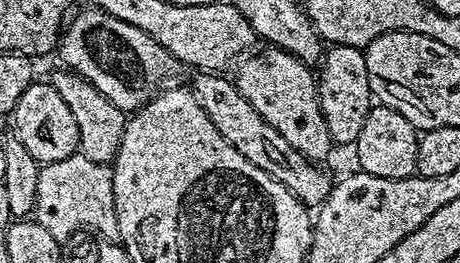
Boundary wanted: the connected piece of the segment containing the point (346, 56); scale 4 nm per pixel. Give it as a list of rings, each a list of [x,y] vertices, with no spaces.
[[[344,44],[328,47],[317,72],[317,83],[321,114],[325,118],[325,126],[329,126],[332,141],[336,145],[354,145],[355,139],[361,134],[361,126],[365,126],[365,118],[373,107],[364,49]]]

